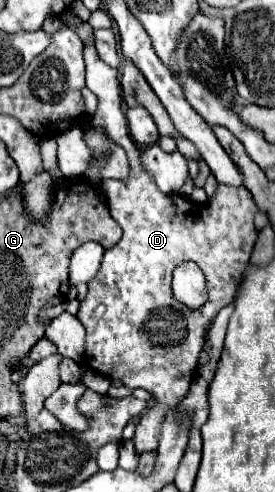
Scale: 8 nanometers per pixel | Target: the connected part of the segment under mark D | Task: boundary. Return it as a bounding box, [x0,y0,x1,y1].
[78,42,258,454]

